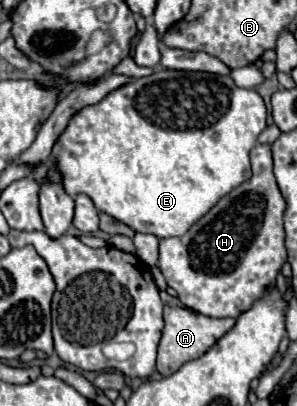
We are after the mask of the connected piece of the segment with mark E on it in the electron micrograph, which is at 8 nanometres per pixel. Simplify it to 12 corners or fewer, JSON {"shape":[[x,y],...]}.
{"shape":[[160,68],[68,124],[64,190],[182,236],[246,182],[264,100]]}

